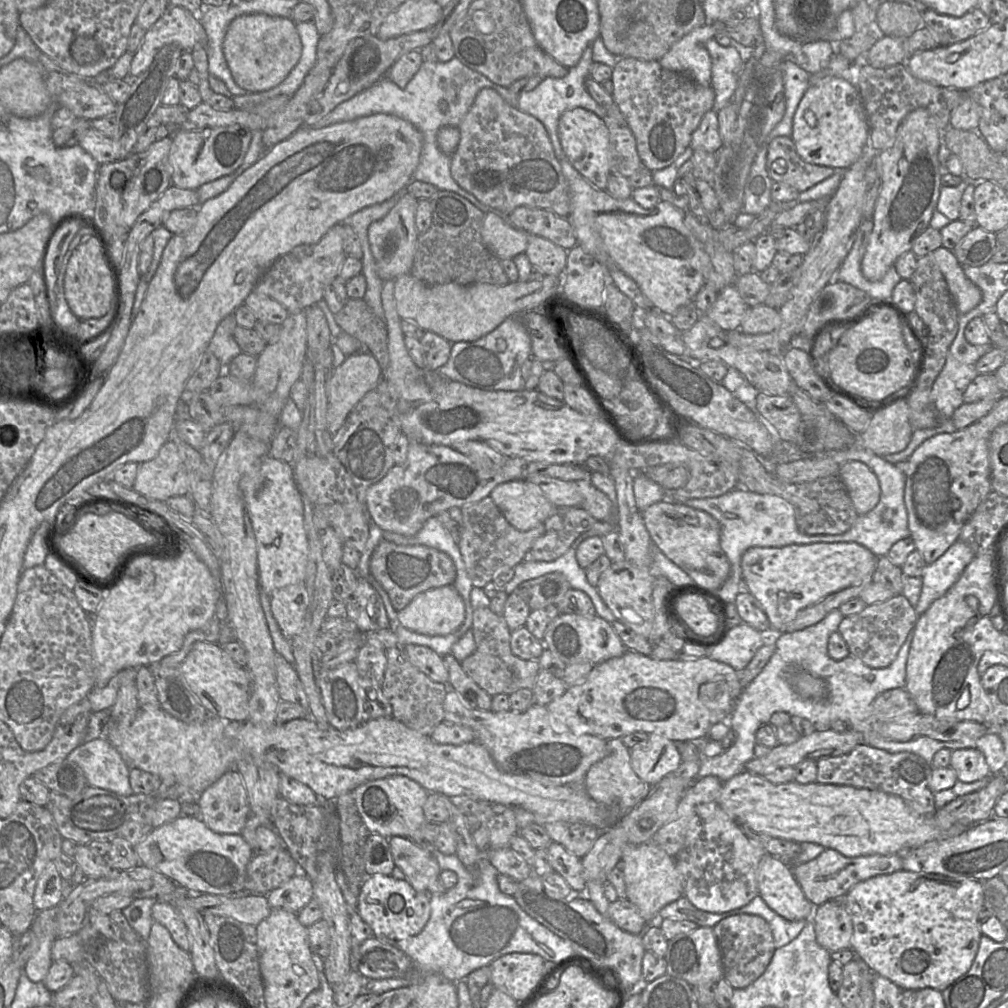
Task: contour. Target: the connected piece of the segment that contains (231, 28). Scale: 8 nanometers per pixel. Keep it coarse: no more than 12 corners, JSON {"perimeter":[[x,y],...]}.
{"perimeter":[[249,14],[222,52],[235,83],[258,93],[301,57],[292,19]]}

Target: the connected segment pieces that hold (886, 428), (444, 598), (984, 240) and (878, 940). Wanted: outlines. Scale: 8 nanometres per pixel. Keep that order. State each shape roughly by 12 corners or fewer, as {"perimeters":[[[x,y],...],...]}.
{"perimeters":[[[908,399],[875,413],[857,445],[878,456],[911,439]],[[453,584],[427,590],[397,614],[400,626],[447,635],[464,622]],[[974,225],[952,251],[961,265],[992,260],[996,233]],[[903,869],[840,899],[850,948],[903,989],[970,969],[983,881]]]}

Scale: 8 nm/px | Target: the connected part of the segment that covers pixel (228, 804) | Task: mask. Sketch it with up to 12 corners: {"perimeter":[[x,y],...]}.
{"perimeter":[[230,770],[197,801],[215,833],[242,835],[251,815],[241,773]]}

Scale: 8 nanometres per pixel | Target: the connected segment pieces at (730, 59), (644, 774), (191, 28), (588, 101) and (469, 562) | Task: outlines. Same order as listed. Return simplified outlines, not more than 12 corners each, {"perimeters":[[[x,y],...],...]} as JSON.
{"perimeters":[[[706,43],[711,59],[712,110],[731,100],[745,49]],[[655,733],[630,749],[649,785],[683,761],[677,744]],[[169,5],[133,54],[129,79],[166,45],[207,42],[198,13]],[[592,49],[562,78],[546,77],[516,107],[546,128],[559,161],[561,114],[582,107],[604,118],[589,94]],[[489,496],[463,506],[457,545],[476,588],[545,531],[516,529]]]}

